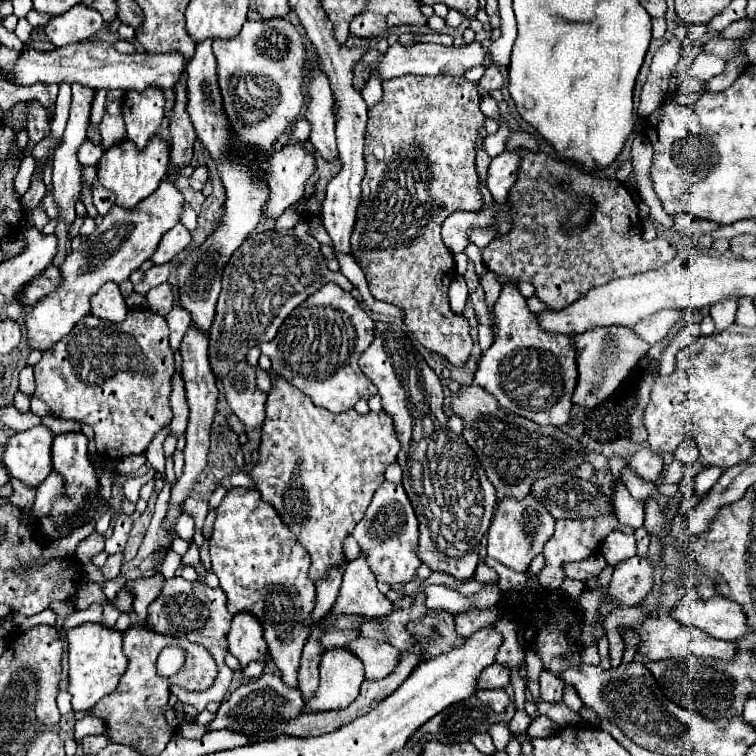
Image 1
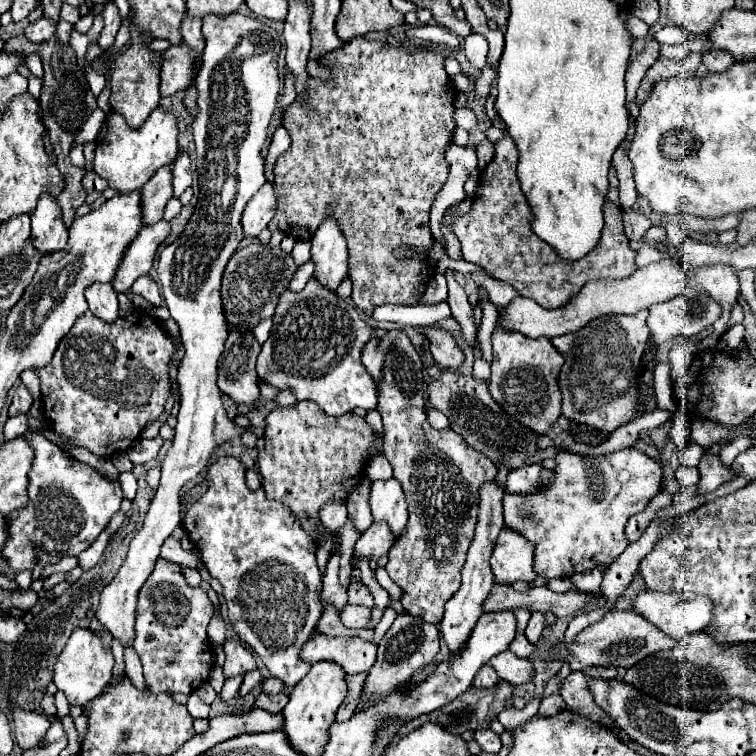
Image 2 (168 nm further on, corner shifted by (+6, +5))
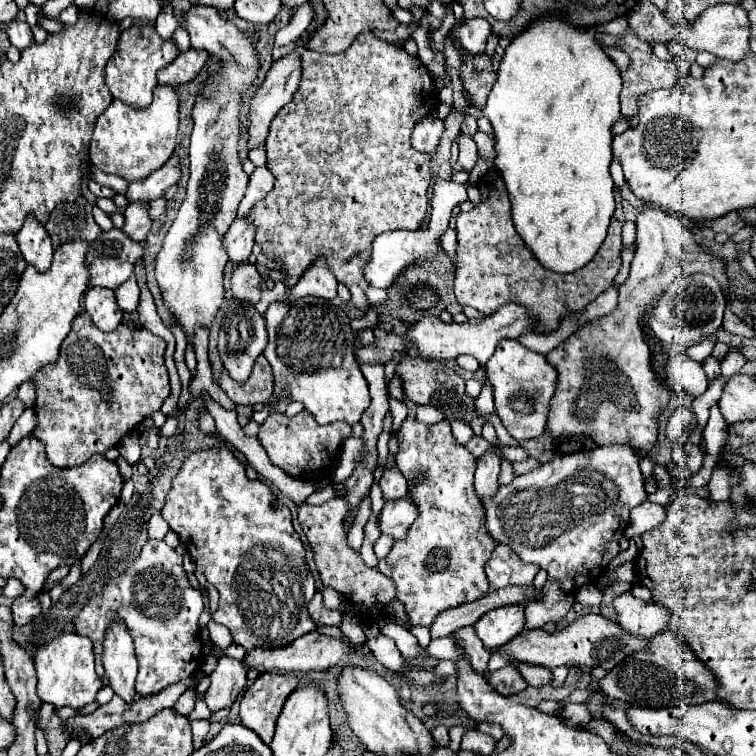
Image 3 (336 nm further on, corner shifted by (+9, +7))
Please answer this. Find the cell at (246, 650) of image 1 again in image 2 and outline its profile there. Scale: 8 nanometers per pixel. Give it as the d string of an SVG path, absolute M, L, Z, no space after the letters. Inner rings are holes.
M226 640L224 652L226 652L226 662L224 662L226 676L246 674L246 672L252 672L258 668L256 654L250 648L246 648L244 644L240 644L240 640Z

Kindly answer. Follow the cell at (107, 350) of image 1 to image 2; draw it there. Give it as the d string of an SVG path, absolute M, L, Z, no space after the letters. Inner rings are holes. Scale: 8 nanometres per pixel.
M84 312L72 326L72 332L60 340L52 360L44 368L34 370L40 378L44 416L52 422L54 432L66 436L76 446L88 448L96 456L112 458L114 454L126 452L140 438L142 430L164 412L170 396L168 362L172 354L174 344L166 328L148 314L132 312L112 324L104 324L100 318Z

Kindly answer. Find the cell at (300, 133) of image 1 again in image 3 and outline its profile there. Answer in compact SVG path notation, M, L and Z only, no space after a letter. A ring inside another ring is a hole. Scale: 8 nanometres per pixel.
M255 168L255 172L249 176L249 186L245 192L245 198L241 200L239 208L237 208L237 216L247 216L251 206L259 200L263 200L267 196L267 192L271 192L273 188L273 174L269 174L269 170L263 168Z

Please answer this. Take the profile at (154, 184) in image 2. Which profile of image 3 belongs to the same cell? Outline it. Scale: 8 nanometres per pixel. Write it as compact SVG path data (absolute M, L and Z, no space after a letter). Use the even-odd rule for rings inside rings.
M131 202L125 210L125 226L121 230L125 234L129 234L129 238L133 238L135 242L145 240L149 228L151 228L151 218L149 218L147 210L149 210L147 202Z

